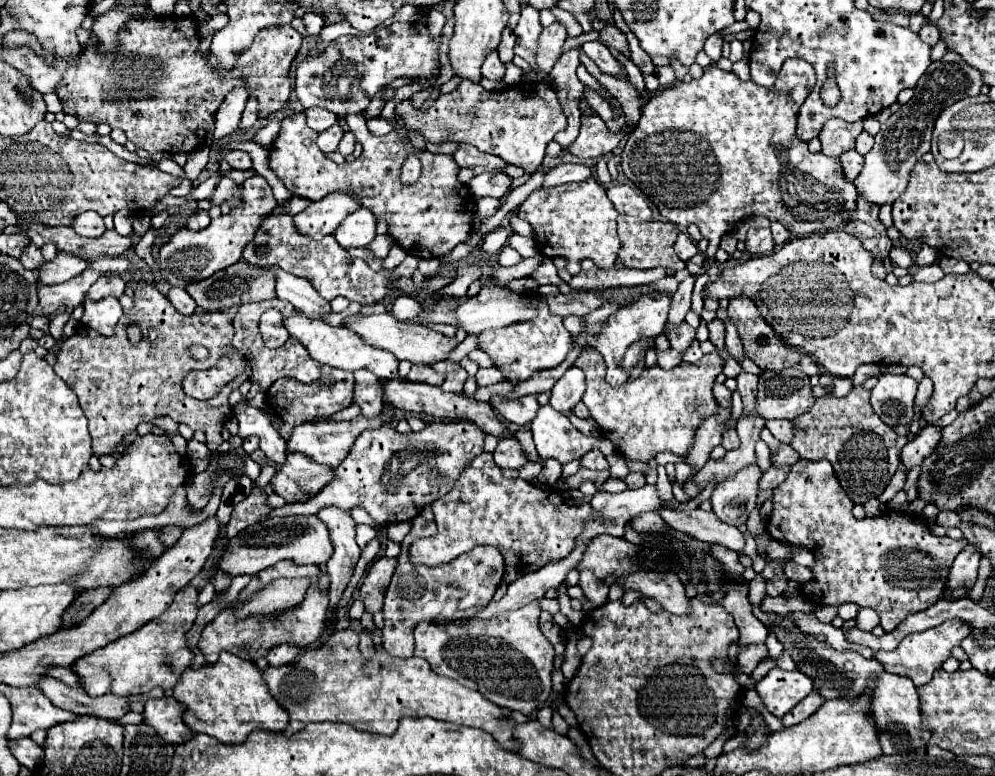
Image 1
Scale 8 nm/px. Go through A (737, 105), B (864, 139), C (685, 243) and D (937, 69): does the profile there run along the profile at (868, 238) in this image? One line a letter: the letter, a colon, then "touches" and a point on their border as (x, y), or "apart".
A: touches (850, 213)
B: apart
C: apart
D: touches (868, 202)

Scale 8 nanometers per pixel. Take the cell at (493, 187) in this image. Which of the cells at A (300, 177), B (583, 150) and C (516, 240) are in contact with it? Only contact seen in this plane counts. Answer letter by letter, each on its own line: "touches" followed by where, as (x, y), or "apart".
A: touches (470, 191)
B: apart
C: apart

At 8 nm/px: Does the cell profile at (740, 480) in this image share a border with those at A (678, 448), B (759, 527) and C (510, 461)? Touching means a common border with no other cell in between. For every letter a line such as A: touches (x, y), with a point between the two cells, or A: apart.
A: apart
B: touches (748, 515)
C: apart

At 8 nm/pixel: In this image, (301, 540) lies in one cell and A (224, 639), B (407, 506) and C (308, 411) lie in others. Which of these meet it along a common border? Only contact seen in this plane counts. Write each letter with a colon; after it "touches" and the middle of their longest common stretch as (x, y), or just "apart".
A: touches (291, 561)
B: touches (305, 515)
C: apart

